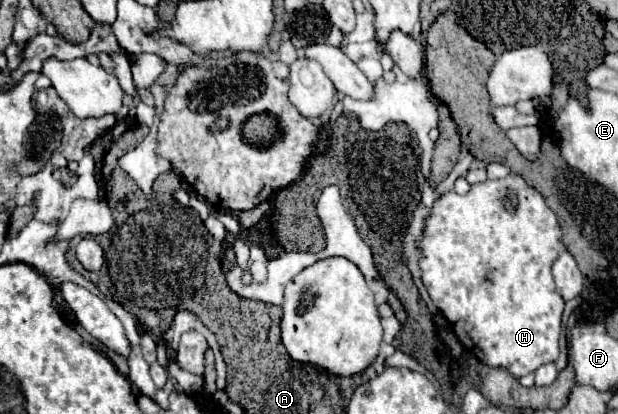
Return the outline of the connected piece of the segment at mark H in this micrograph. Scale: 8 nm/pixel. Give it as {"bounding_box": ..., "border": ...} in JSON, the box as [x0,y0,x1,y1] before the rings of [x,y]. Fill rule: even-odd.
{"bounding_box":[416,174,564,378],"border":[[[508,174],[502,180],[472,184],[470,192],[462,196],[456,192],[446,192],[434,202],[430,216],[424,222],[424,232],[416,242],[420,250],[418,266],[422,272],[422,282],[434,306],[454,326],[460,342],[472,350],[482,364],[490,368],[506,368],[512,376],[522,378],[528,372],[538,370],[542,364],[558,358],[564,300],[556,292],[550,268],[564,250],[560,236],[562,232],[554,212],[518,174]],[[508,190],[518,194],[516,212],[508,212],[504,208],[504,196]]]}

